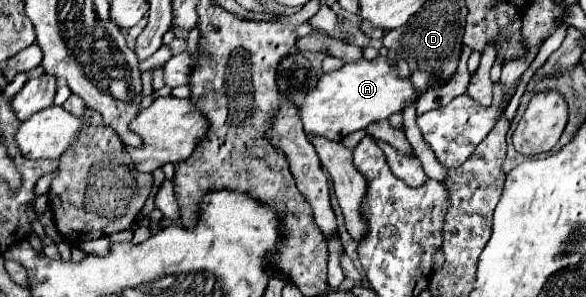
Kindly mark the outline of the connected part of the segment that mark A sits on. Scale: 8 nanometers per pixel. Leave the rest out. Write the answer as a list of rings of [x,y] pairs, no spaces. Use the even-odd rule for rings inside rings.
[[[383,56],[375,58],[373,62],[363,58],[359,62],[343,64],[335,72],[323,74],[317,80],[317,86],[299,106],[299,116],[307,134],[337,142],[355,130],[365,130],[371,122],[385,120],[391,114],[401,112],[409,102],[417,102],[417,92],[409,78],[397,78],[397,68],[391,66]]]

